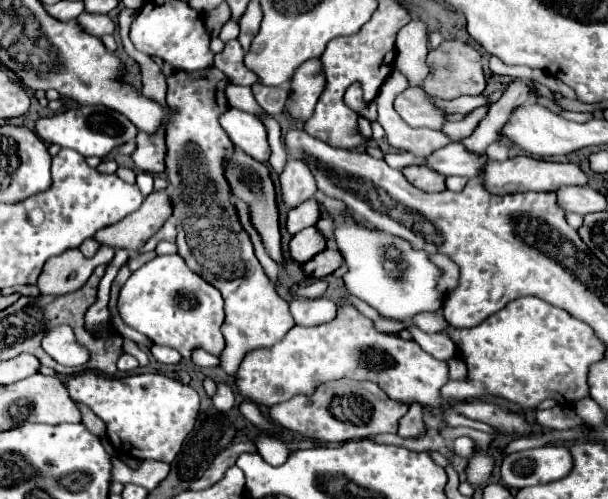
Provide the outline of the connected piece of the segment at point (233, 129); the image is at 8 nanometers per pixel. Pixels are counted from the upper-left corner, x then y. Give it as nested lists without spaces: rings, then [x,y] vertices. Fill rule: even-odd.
[[[230,107],[220,117],[220,125],[238,149],[242,149],[246,155],[254,157],[260,163],[268,163],[270,145],[266,141],[266,127],[262,125],[260,119]]]

